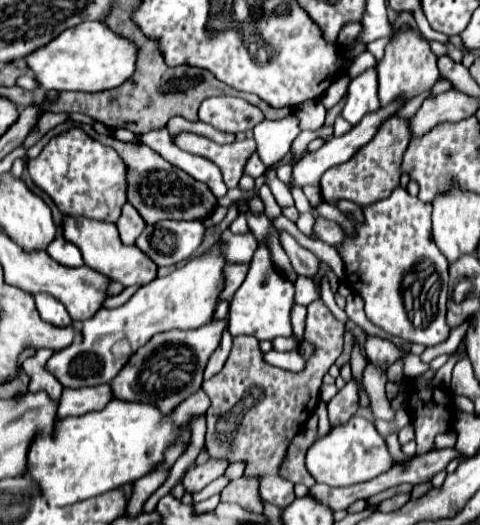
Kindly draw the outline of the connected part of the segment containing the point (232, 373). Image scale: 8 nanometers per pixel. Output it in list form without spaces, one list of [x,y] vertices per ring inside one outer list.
[[[317,300],[307,308],[305,332],[305,340],[311,342],[315,350],[301,372],[287,372],[263,362],[257,340],[253,336],[237,336],[233,338],[233,348],[225,366],[211,380],[203,382],[203,390],[211,398],[205,436],[209,456],[233,456],[235,462],[245,460],[245,476],[259,476],[261,498],[279,508],[287,508],[295,500],[295,494],[293,484],[277,474],[277,466],[281,466],[281,460],[285,458],[289,440],[315,410],[323,376],[343,352],[345,326],[331,314],[323,300]]]

